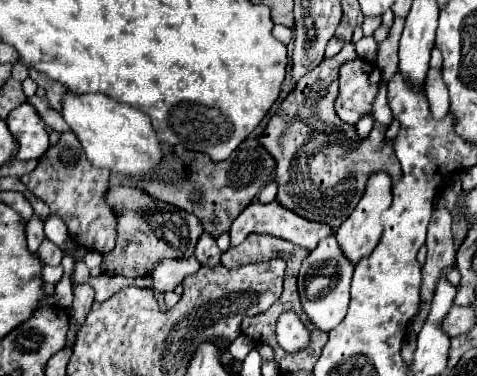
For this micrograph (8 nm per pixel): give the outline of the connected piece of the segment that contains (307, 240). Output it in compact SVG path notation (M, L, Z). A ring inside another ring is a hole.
M254 200L247 210L241 212L239 218L233 220L229 230L229 236L231 236L231 248L233 246L239 246L245 240L245 236L249 236L249 232L259 232L259 234L269 234L269 236L277 236L277 238L283 238L283 240L289 240L297 246L303 246L307 250L315 248L317 242L325 236L329 236L333 230L327 226L327 224L319 224L319 222L309 222L301 216L297 216L295 212L283 208L277 200L269 202L269 204L261 204L258 200Z

